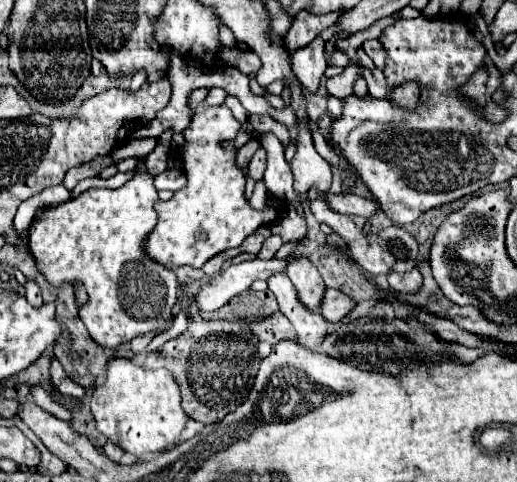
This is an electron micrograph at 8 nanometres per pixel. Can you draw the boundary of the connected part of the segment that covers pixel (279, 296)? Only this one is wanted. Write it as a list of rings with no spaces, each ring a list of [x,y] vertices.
[[[275,273],[273,277],[269,277],[269,291],[275,295],[281,313],[293,323],[293,327],[297,329],[299,341],[301,343],[315,343],[315,347],[319,347],[317,343],[323,343],[325,335],[329,333],[329,323],[315,311],[307,309],[299,297],[297,297],[297,289],[291,285],[289,277],[285,273]]]

